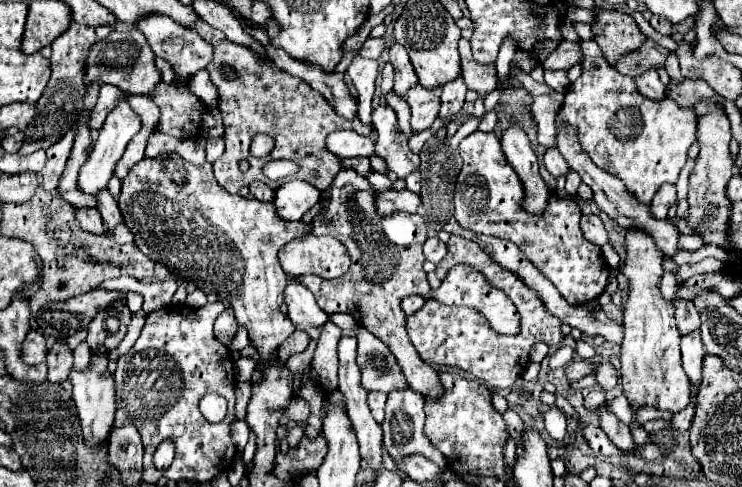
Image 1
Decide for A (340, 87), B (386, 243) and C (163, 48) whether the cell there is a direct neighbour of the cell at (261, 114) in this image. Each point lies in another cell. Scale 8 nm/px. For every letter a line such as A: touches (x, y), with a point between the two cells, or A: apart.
A: touches (314, 89)
B: touches (331, 181)
C: touches (211, 57)

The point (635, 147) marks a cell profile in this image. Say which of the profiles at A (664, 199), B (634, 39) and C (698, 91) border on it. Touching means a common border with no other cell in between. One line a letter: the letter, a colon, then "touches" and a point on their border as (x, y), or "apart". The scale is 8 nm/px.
A: touches (659, 189)
B: touches (607, 61)
C: touches (678, 104)

